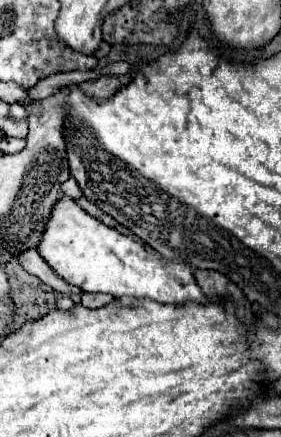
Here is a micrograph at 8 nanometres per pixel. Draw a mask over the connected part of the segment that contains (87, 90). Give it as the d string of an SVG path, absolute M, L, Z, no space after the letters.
M102 76L94 82L82 82L80 88L84 90L84 94L94 96L94 98L108 98L112 96L118 88L120 88L120 80L118 78L110 78L110 76Z

